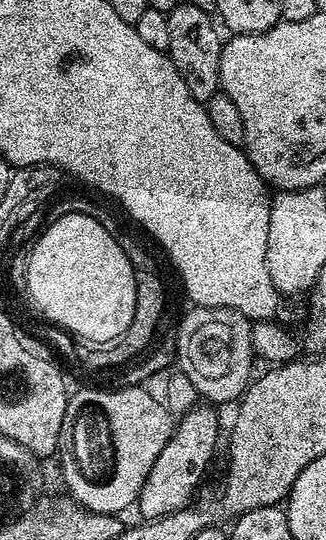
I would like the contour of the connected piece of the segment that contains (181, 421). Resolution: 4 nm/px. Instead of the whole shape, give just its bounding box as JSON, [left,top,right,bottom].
[136,403,219,519]

